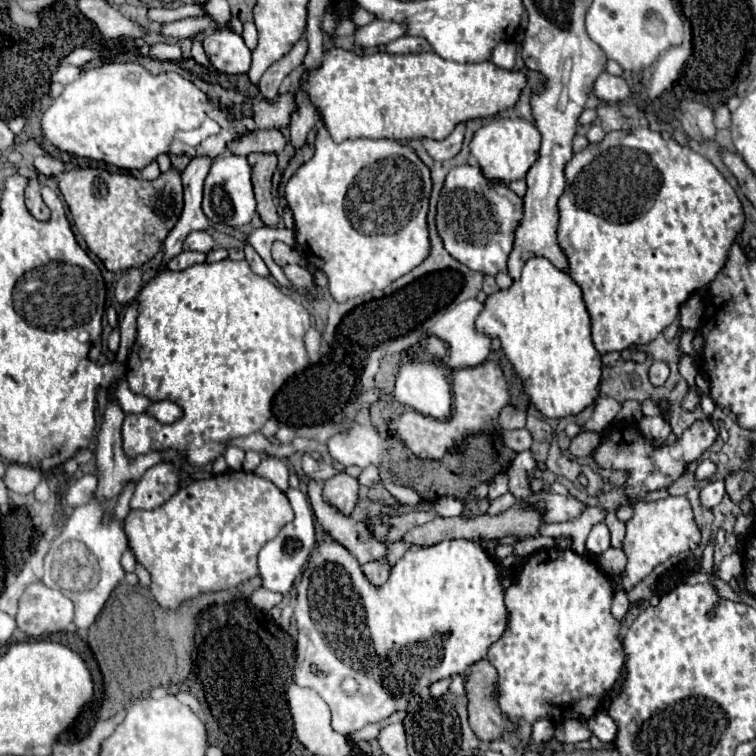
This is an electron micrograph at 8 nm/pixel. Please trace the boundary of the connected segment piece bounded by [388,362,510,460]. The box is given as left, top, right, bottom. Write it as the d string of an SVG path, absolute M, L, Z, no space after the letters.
M484 362L476 368L452 370L452 394L454 394L454 410L450 420L435 420L411 410L388 422L388 428L404 442L404 446L422 460L440 460L448 448L456 442L462 442L472 434L494 434L494 420L498 420L498 412L510 404L508 386L504 374L496 362Z

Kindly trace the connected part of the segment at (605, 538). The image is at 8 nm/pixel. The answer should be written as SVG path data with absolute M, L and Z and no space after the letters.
M604 522L596 524L590 530L590 534L586 538L586 548L588 548L588 552L592 552L596 556L602 554L606 548L610 548L610 530L608 530L608 526Z

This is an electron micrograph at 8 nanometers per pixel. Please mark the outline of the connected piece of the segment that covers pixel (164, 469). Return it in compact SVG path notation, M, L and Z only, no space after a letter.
M160 462L146 470L142 480L136 484L134 496L130 500L130 508L152 510L164 504L170 496L178 492L178 480L186 476L174 464Z

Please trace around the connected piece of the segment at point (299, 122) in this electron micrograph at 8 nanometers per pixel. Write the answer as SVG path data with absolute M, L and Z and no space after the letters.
M300 88L294 94L294 102L296 102L296 110L292 114L292 122L290 122L290 142L292 146L298 150L304 146L306 142L306 134L310 132L310 128L314 126L314 104L310 100L310 96Z

